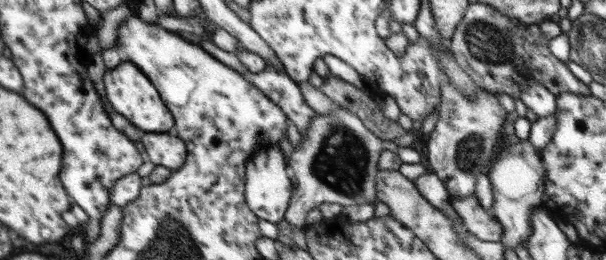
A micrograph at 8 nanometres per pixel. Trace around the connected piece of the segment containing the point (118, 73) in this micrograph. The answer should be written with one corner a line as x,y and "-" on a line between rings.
129,60
122,61
117,67
106,71
103,81
106,99
112,105
114,111
126,117
135,127
144,132
172,132
175,125
173,115
169,113
168,107
165,107
157,88
145,76
140,67

